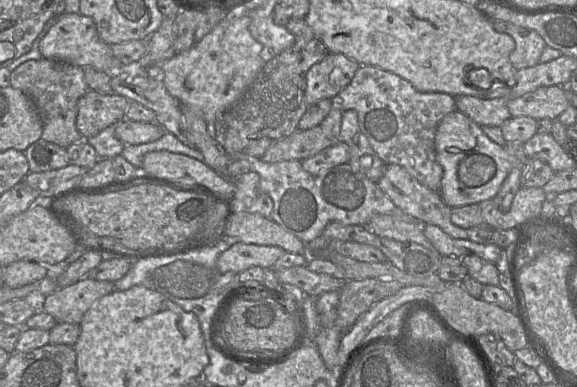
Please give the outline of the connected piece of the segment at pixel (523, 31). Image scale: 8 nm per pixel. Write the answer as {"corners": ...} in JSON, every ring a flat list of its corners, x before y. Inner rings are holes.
{"corners":[[492,21,492,24,497,32,506,33,514,39,515,48,510,54,510,61,516,70,540,62,546,43,538,32,507,21]]}

